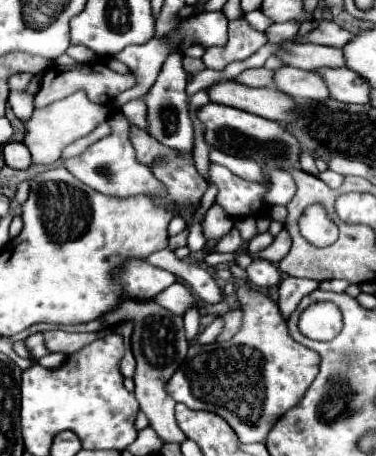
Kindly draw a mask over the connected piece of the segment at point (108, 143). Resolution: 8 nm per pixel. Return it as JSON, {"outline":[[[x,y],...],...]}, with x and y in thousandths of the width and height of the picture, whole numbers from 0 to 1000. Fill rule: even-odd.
{"outline":[[[316,243],[290,257],[290,270],[311,270],[311,274],[301,274],[295,296],[285,296],[269,309],[247,314],[226,336],[178,349],[173,353],[173,366],[210,397],[221,397],[242,414],[253,414],[263,423],[279,423],[279,428],[301,428],[301,432],[354,432],[354,428],[396,428],[396,423],[412,423],[412,428],[434,432],[439,428],[439,410],[407,388],[407,379],[396,375],[391,362],[375,362],[359,349],[359,327],[343,314],[343,274],[348,270]]]}

